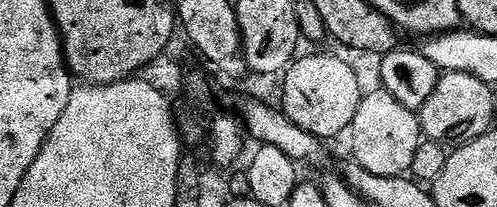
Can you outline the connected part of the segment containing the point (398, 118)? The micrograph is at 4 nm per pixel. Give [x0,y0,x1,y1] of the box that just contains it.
[350,90,422,176]

